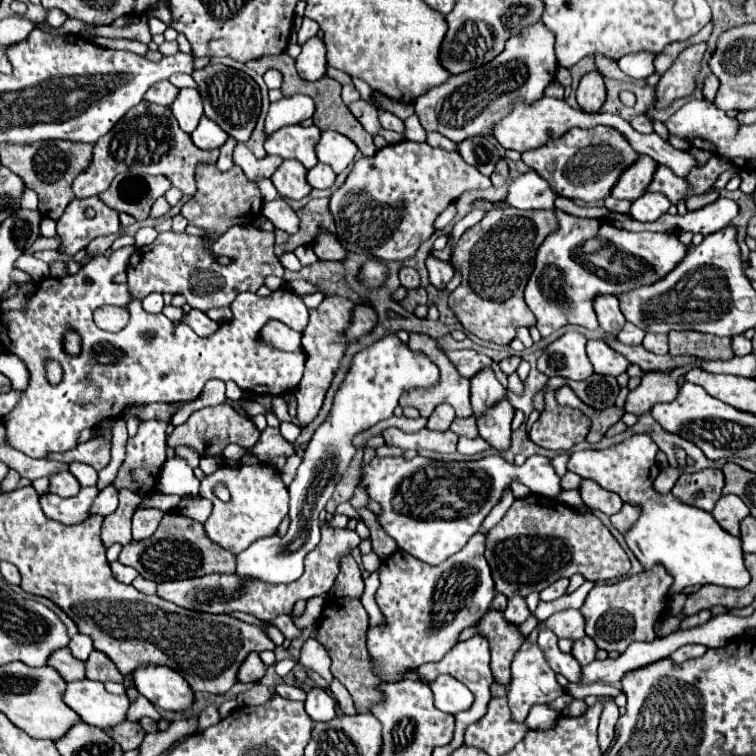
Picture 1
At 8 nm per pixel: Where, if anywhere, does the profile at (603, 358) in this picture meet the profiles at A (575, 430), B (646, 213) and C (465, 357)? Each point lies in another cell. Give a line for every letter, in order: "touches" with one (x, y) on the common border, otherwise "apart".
A: apart
B: apart
C: apart

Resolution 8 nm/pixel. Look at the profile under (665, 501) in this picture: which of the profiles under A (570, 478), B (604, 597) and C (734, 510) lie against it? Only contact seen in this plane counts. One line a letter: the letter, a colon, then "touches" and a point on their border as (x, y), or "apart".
A: touches (576, 474)
B: touches (666, 572)
C: touches (720, 526)

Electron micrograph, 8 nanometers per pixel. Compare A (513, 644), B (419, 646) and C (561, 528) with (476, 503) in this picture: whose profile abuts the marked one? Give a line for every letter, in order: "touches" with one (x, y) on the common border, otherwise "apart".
A: apart
B: touches (443, 560)
C: touches (543, 496)

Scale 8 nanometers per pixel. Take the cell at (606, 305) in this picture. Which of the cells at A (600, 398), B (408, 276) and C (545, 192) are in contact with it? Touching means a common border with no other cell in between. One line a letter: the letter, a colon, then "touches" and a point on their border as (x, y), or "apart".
A: apart
B: apart
C: apart

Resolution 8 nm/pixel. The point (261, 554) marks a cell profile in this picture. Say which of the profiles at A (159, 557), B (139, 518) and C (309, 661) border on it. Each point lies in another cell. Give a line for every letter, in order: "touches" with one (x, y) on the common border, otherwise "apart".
A: touches (235, 563)
B: apart
C: apart

